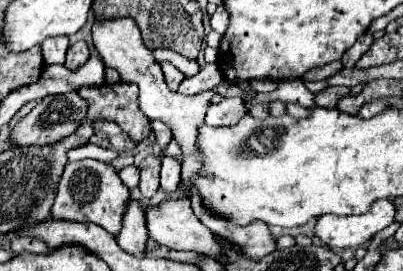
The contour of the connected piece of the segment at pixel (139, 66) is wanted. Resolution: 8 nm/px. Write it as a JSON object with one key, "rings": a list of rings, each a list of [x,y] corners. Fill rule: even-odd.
{"rings":[[[130,17],[124,19],[112,19],[112,21],[96,21],[92,27],[92,37],[94,45],[104,59],[106,67],[114,67],[120,71],[122,81],[126,83],[136,83],[140,87],[140,109],[148,119],[158,119],[166,123],[172,129],[172,135],[176,143],[182,149],[182,181],[192,181],[196,173],[200,173],[200,165],[204,165],[200,157],[200,149],[196,149],[196,133],[200,125],[204,123],[204,115],[210,107],[210,99],[214,97],[212,91],[204,91],[200,95],[182,95],[182,93],[172,93],[164,81],[160,65],[154,61],[152,51],[144,47],[140,31],[136,23]]]}

